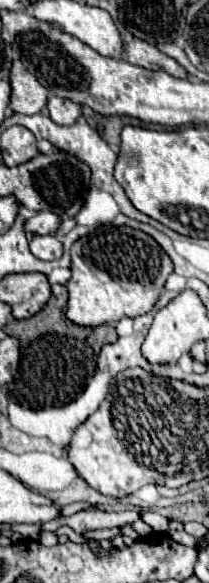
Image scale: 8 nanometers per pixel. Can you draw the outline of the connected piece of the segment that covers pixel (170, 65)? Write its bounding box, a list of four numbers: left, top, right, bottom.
[123,40,187,78]

